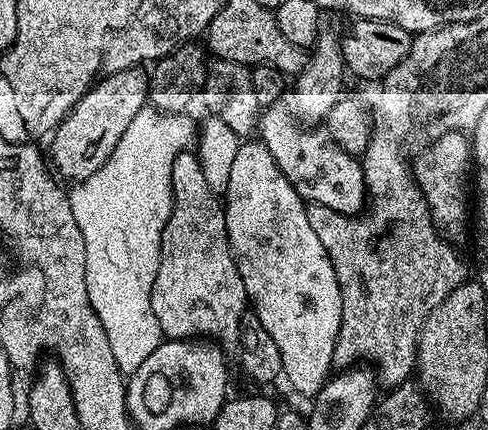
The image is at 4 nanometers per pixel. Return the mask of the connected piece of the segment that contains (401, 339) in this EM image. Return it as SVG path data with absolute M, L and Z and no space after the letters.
M387 98L383 110L387 114L379 114L379 130L371 130L367 151L361 156L369 209L352 216L333 212L328 206L308 205L307 215L317 240L325 244L341 288L341 328L333 363L350 368L362 360L374 367L378 381L390 388L416 373L415 349L423 322L468 274L455 251L458 249L431 221L412 167L399 162L399 154L395 154L395 118L403 114L399 102Z

